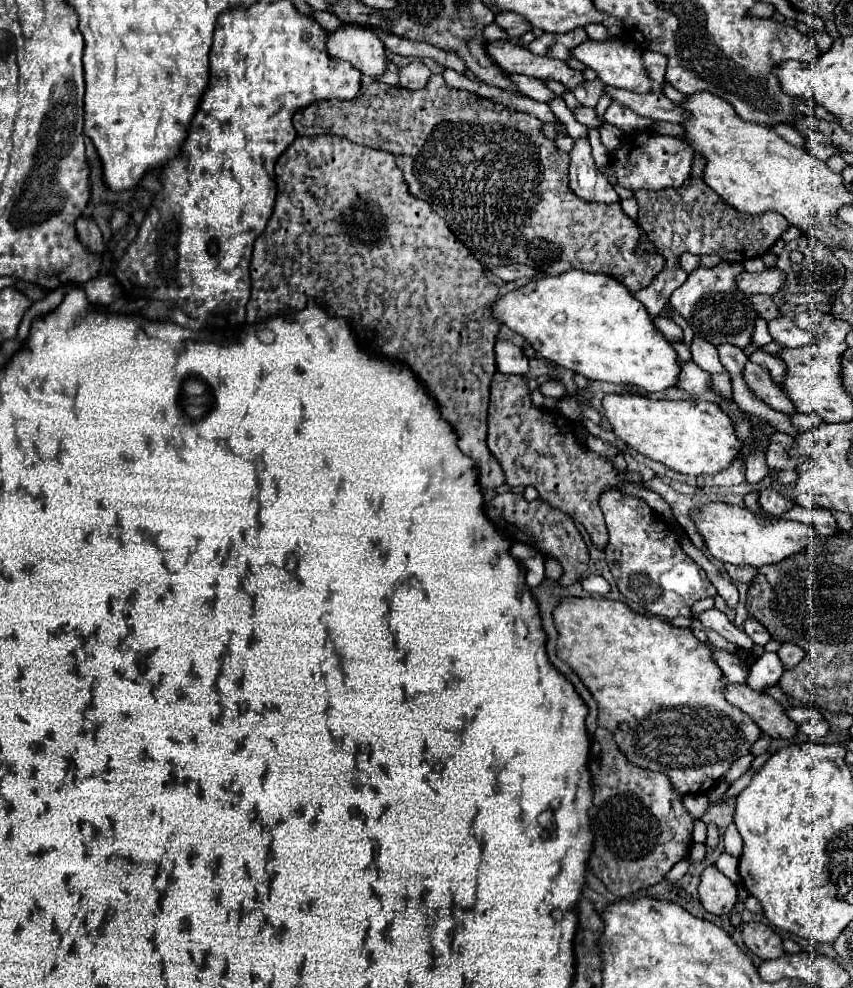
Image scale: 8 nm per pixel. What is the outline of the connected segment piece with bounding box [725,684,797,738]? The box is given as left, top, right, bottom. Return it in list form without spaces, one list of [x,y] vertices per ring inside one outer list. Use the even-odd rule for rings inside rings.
[[[727,684],[725,698],[733,706],[749,714],[763,734],[771,738],[793,738],[795,736],[797,724],[787,716],[785,708],[777,700],[767,696],[765,692],[751,690],[749,686]]]

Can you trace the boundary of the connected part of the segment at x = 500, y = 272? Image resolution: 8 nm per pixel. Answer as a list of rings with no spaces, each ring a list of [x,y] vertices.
[[[509,264],[509,266],[485,266],[489,272],[493,272],[497,278],[501,278],[503,282],[513,282],[513,280],[519,280],[519,278],[533,278],[537,276],[539,272],[535,272],[533,268],[529,266],[523,266],[523,264]]]

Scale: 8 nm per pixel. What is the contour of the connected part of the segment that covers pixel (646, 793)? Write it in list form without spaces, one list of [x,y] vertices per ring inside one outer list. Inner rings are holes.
[[[597,728],[593,734],[589,770],[597,784],[589,810],[595,834],[591,870],[617,898],[627,898],[641,888],[659,884],[689,854],[695,818],[685,810],[683,796],[665,774],[627,762],[607,728]]]

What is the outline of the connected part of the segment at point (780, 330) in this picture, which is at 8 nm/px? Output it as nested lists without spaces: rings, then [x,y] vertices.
[[[775,318],[769,322],[769,334],[775,338],[775,342],[783,344],[785,348],[801,348],[811,344],[811,334],[801,330],[799,326],[795,326],[795,322],[791,318]]]

